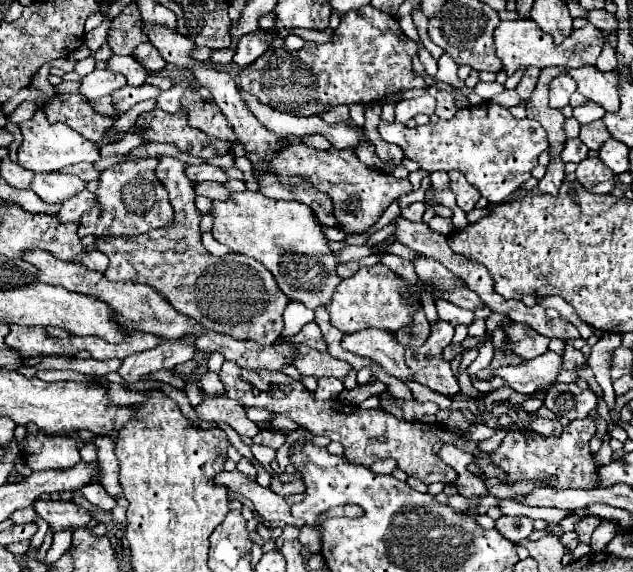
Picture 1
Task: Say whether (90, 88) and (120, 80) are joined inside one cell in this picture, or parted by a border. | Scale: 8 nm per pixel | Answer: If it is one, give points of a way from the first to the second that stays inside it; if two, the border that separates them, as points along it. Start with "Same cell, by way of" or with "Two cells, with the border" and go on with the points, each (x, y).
Same cell, by way of (105, 85)

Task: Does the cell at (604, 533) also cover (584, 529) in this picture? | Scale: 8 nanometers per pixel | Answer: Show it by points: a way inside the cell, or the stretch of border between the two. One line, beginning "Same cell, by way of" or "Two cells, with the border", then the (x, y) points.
Two cells, with the border (589, 544), (590, 538), (592, 537), (594, 530), (601, 524), (602, 520)

